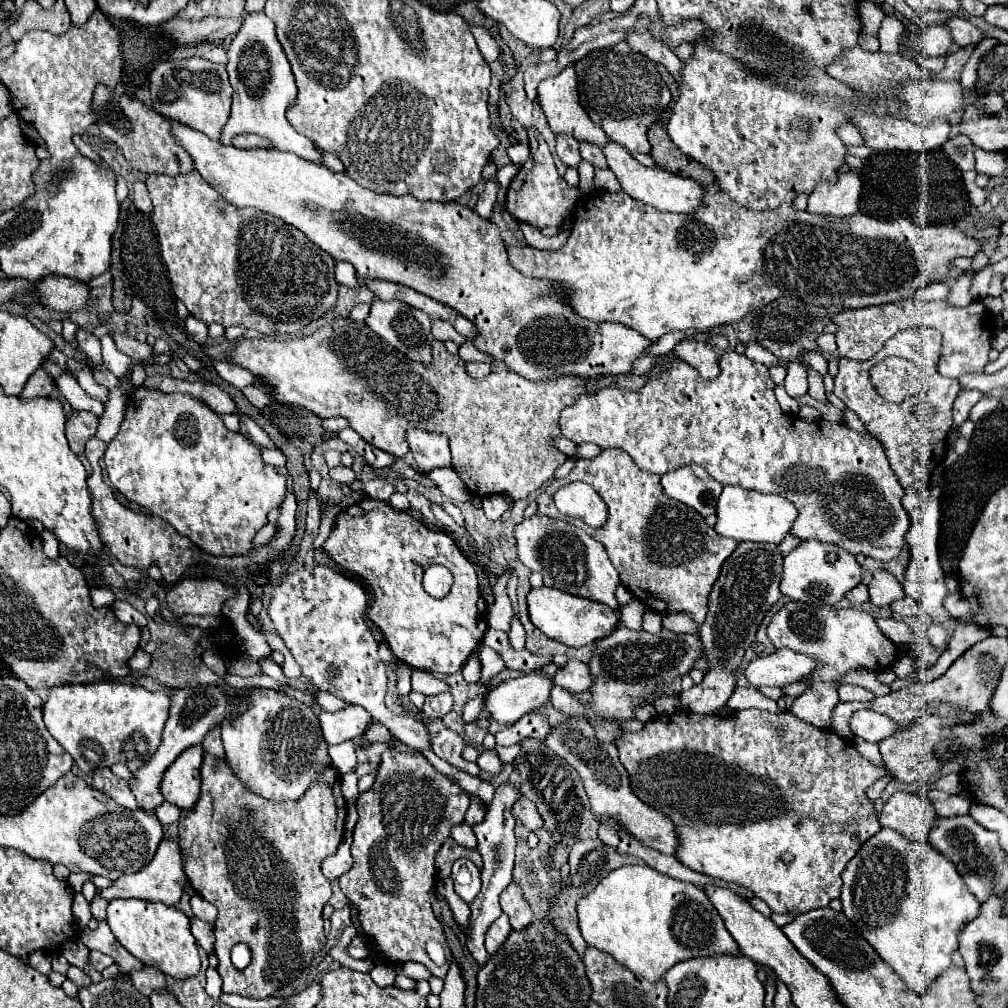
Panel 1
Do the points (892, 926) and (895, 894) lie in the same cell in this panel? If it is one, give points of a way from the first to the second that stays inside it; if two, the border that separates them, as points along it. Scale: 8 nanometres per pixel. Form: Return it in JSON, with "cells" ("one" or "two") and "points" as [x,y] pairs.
{"cells":"one","points":[[896,911]]}

